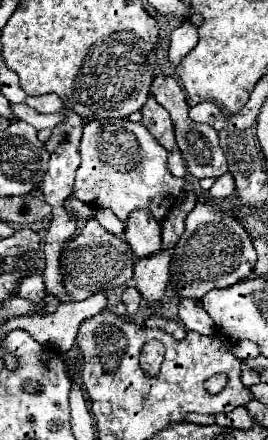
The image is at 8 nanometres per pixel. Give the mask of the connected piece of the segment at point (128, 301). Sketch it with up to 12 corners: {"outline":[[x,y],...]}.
{"outline":[[134,285],[122,293],[126,315],[132,317],[140,305],[140,293]]}

